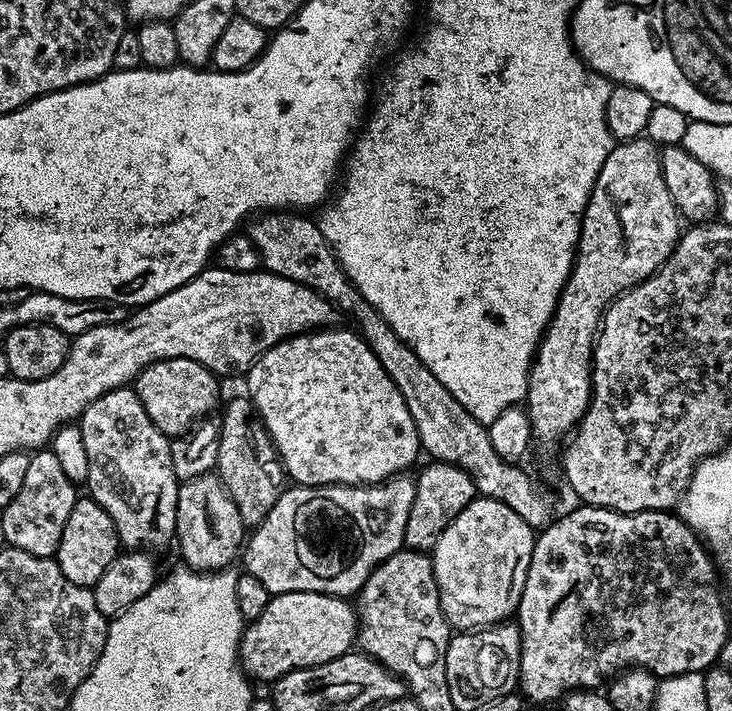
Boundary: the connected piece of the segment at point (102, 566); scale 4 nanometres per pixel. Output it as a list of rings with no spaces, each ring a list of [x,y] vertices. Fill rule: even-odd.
[[[91,498],[77,499],[74,510],[70,510],[70,518],[66,518],[66,530],[62,530],[62,542],[58,542],[58,550],[54,557],[56,565],[66,574],[70,582],[83,588],[92,588],[106,574],[106,566],[114,562],[122,545],[110,514],[98,502]]]

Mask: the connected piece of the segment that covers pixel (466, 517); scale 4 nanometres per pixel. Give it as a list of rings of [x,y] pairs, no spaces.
[[[480,496],[452,519],[452,524],[442,530],[442,538],[431,550],[434,578],[440,595],[442,614],[456,630],[483,630],[503,624],[517,615],[522,598],[522,586],[526,586],[526,574],[530,570],[530,558],[536,545],[537,533],[510,506],[497,500]]]

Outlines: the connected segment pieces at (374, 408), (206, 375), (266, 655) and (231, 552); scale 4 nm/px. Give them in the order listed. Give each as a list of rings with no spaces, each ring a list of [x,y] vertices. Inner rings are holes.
[[[317,330],[305,332],[303,336],[291,336],[289,340],[278,342],[270,350],[266,350],[262,355],[250,365],[246,379],[248,379],[248,389],[246,395],[251,400],[256,413],[260,415],[261,422],[266,426],[268,436],[272,444],[276,447],[276,452],[280,456],[280,463],[284,465],[287,479],[293,485],[305,488],[323,488],[325,486],[367,486],[369,484],[382,484],[386,480],[393,479],[401,474],[407,473],[408,467],[422,456],[420,446],[420,435],[414,426],[414,418],[410,418],[410,410],[406,408],[406,398],[398,394],[398,386],[382,370],[382,362],[368,349],[368,343],[363,336],[352,332],[332,332],[336,330]]]
[[[174,358],[159,360],[150,367],[141,370],[134,381],[134,390],[146,410],[150,414],[150,422],[158,426],[165,436],[180,438],[195,420],[208,416],[221,403],[220,384],[215,372],[206,366],[194,362],[190,358]]]
[[[287,592],[275,594],[266,602],[266,610],[245,627],[240,638],[240,666],[253,681],[275,682],[299,668],[316,668],[346,654],[358,640],[358,612],[342,596],[321,592]]]
[[[209,474],[179,485],[176,503],[175,543],[180,543],[180,556],[187,567],[198,573],[219,572],[227,569],[232,559],[239,557],[246,540],[246,525],[234,506],[234,498],[226,490],[219,475]]]

